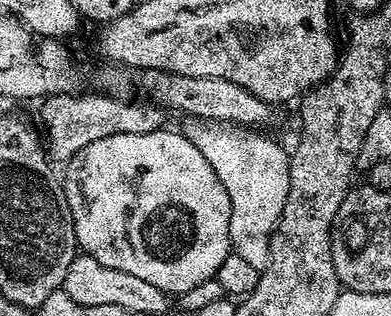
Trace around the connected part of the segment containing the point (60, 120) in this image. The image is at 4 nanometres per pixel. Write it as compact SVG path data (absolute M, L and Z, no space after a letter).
M89 92L51 95L41 102L40 117L48 127L48 139L46 135L48 155L57 164L59 164L58 162L60 162L60 165L65 164L84 149L86 145L90 145L91 142L100 141L103 137L114 136L115 133L150 133L159 131L165 126L165 112L163 108L151 100L142 100L144 102L142 103L134 101L135 99L126 100L122 97L106 95L103 92Z

